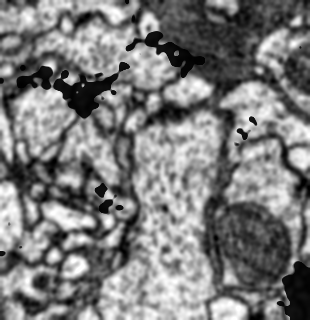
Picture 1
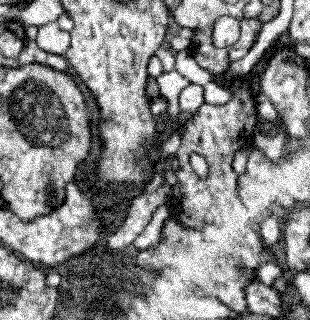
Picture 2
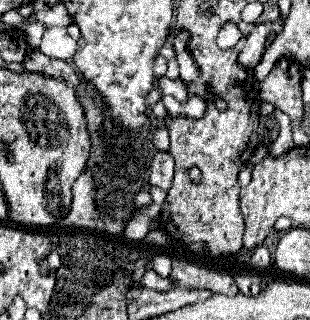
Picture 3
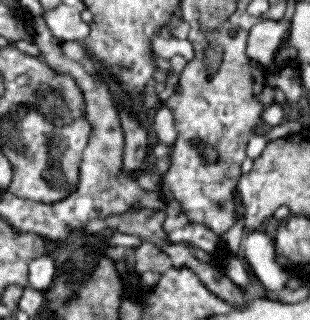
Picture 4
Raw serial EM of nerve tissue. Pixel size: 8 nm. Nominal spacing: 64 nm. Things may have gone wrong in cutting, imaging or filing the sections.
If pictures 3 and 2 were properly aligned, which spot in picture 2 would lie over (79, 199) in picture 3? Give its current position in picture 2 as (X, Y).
(77, 195)

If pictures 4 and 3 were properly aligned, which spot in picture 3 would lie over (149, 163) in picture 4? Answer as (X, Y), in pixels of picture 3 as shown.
(146, 183)

